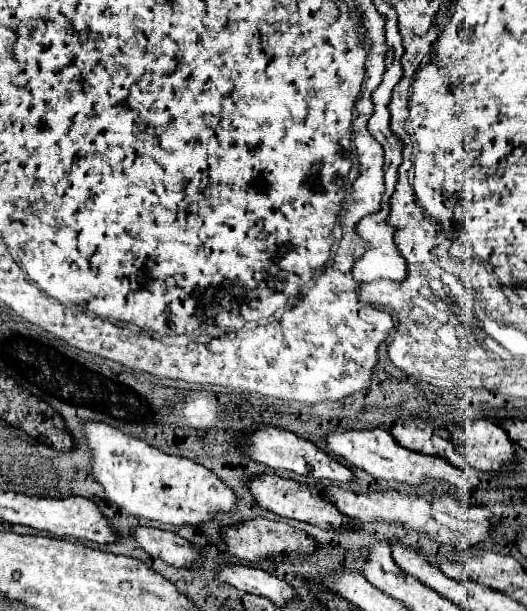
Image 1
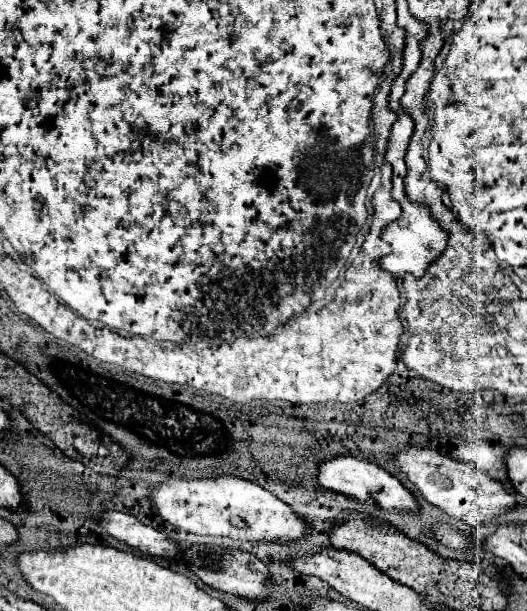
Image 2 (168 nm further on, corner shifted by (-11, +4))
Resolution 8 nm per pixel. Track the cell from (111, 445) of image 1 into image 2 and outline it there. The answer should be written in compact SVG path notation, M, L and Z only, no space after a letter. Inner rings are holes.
M169 477L167 483L159 485L151 493L151 501L159 509L163 521L177 529L211 535L231 537L237 541L265 541L265 543L297 543L311 533L311 525L295 513L289 505L277 499L267 489L233 477L219 479L177 479Z

